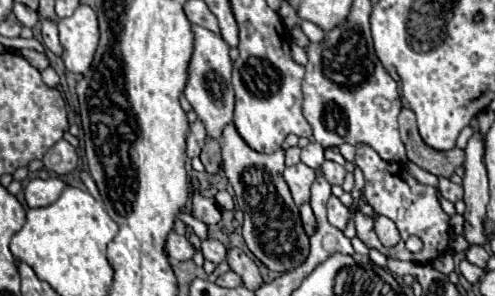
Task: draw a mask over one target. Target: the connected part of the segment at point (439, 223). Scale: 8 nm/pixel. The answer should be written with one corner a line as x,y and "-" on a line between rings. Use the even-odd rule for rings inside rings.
356,146
356,160
354,164
362,170
366,186
364,186
364,194
368,204
372,206
374,214
380,216
388,216
398,232
400,232
400,242
392,248
386,248
380,244
376,232
374,232
374,218
372,216
364,216
364,214
356,214
354,216
354,226
356,226
356,236
368,246
368,248
376,248
378,252
386,254
388,258
396,258
396,260
410,260
410,262
418,262
418,264
430,264
432,260
436,260
440,254
444,254
448,250
448,242
450,242
450,218
448,214
440,208
440,200
436,196
436,188
432,186
422,186
418,184
414,178
402,178
400,174
392,174
388,170
388,162
384,162
382,158
378,158
378,154
374,154
374,150
370,150
370,146
-
408,236
418,236
424,242
424,252
412,254
404,248
404,240

